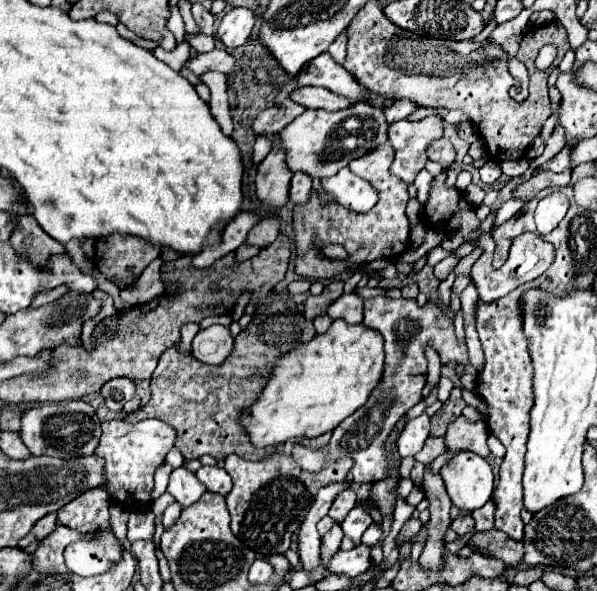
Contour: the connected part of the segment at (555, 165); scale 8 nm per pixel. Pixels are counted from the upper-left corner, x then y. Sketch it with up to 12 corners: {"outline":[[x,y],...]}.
{"outline":[[565,147],[551,161],[547,161],[536,169],[562,172],[569,167],[567,153],[571,149]]}

